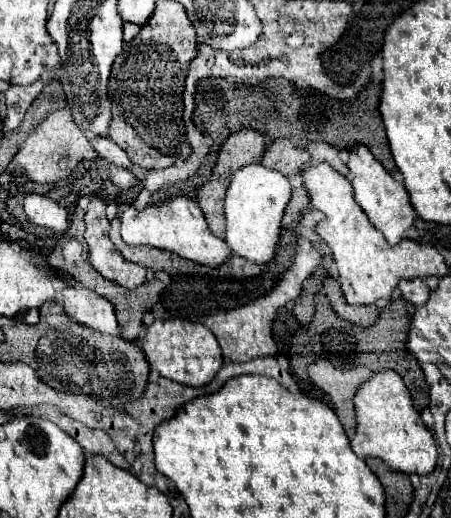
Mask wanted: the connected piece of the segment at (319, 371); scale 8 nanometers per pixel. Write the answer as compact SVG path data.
M318 359L310 365L310 379L312 383L330 395L334 403L334 411L338 419L344 425L344 431L348 437L354 437L356 433L356 411L354 411L354 395L360 389L362 383L366 383L372 377L372 371L366 367L354 367L354 369L338 369L332 367L326 359Z

